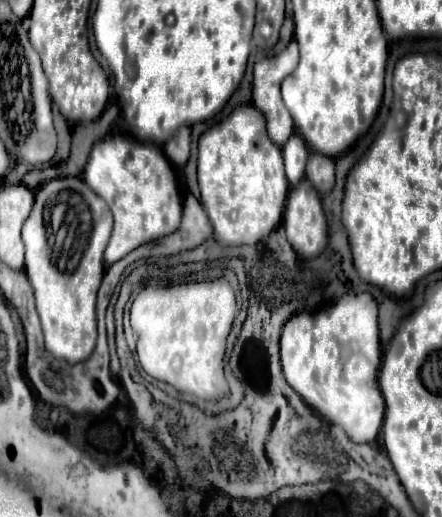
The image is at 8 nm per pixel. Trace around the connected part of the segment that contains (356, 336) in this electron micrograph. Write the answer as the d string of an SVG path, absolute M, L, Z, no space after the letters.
M369 292L345 294L335 304L329 304L311 314L307 330L307 312L295 314L285 322L281 334L280 361L289 386L321 416L341 426L353 442L373 442L379 434L385 414L385 400L377 384L377 372L381 366L381 346L377 328L377 302Z

